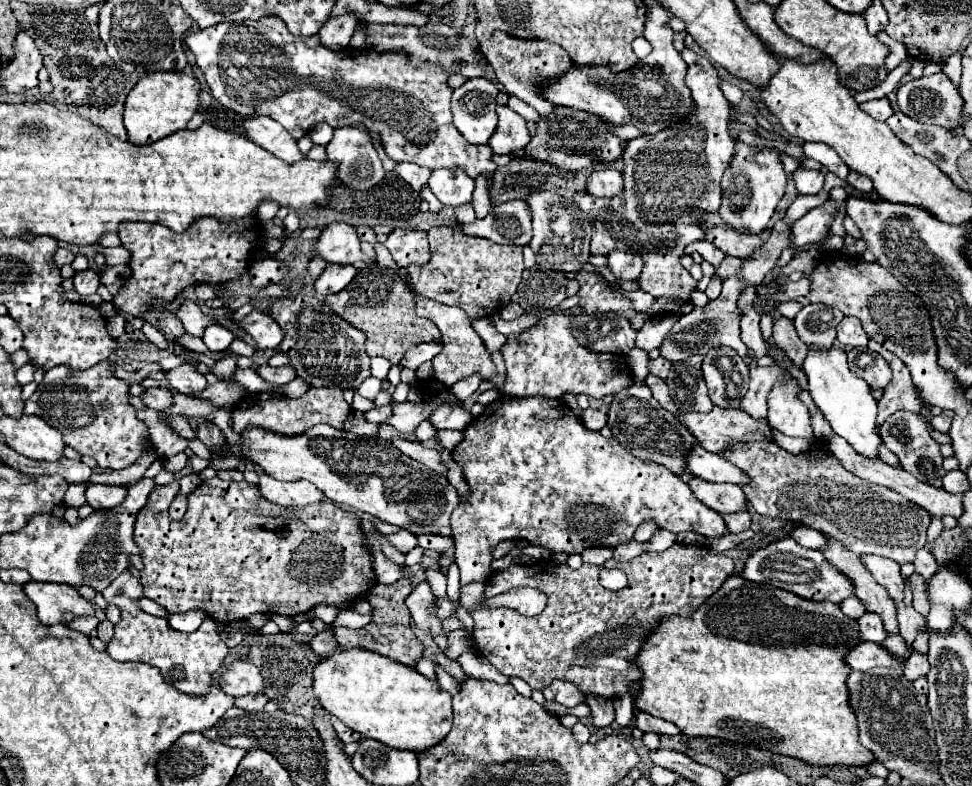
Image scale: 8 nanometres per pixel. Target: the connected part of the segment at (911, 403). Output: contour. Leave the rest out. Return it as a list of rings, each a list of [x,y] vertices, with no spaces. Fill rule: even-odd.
[[[869,341],[869,349],[879,353],[891,367],[893,375],[891,375],[891,383],[883,389],[883,397],[877,401],[877,407],[879,407],[879,413],[877,413],[877,428],[881,426],[881,423],[895,411],[899,409],[909,409],[909,411],[915,411],[919,413],[921,411],[921,401],[917,397],[917,391],[915,391],[915,385],[911,383],[911,375],[905,367],[905,363],[887,353],[887,349],[879,347],[875,341]]]

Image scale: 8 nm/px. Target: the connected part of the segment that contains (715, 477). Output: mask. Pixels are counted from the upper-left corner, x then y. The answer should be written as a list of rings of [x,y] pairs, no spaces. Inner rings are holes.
[[[695,445],[689,451],[685,469],[687,469],[687,473],[691,473],[695,477],[713,481],[713,483],[737,483],[739,485],[739,483],[747,481],[747,475],[737,471],[737,467],[733,463],[727,463],[717,453],[705,451],[701,445]]]

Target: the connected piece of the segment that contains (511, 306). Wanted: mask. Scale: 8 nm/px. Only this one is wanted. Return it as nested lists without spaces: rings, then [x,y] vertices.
[[[507,303],[505,307],[503,307],[503,311],[501,311],[501,317],[505,319],[505,321],[513,321],[513,319],[517,319],[517,317],[521,317],[525,311],[519,307],[519,303]]]

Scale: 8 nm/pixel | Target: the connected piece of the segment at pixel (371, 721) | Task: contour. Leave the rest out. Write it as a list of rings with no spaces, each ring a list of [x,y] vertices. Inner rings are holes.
[[[337,651],[325,661],[319,661],[313,667],[313,689],[321,707],[331,715],[339,717],[347,727],[361,733],[361,737],[375,739],[391,749],[409,749],[409,751],[425,751],[429,747],[439,745],[453,725],[453,709],[451,695],[439,687],[437,681],[431,681],[419,675],[413,667],[397,663],[393,659],[375,655],[371,651]]]

